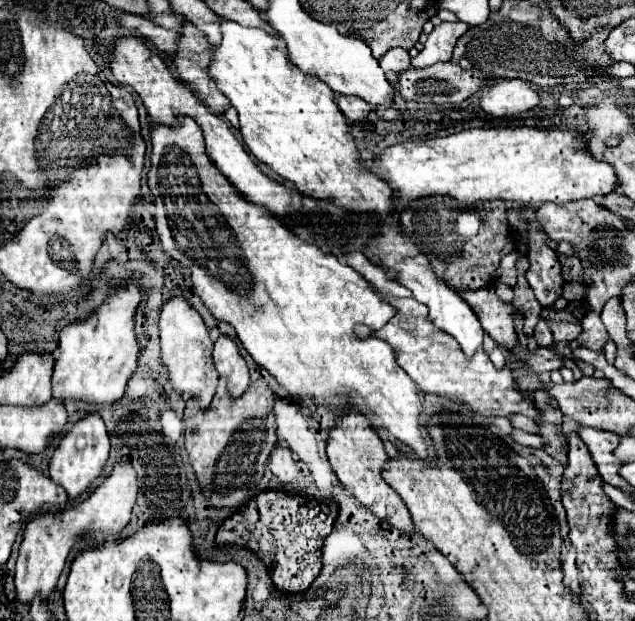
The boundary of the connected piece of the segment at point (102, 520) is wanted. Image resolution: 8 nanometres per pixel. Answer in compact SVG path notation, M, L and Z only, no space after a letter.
M116 463L110 477L102 485L96 487L96 491L82 503L78 503L72 509L66 509L58 515L42 515L28 523L24 531L24 539L20 545L18 561L16 561L16 597L20 603L32 603L32 599L38 595L42 601L48 601L50 593L54 591L58 577L64 569L64 563L68 559L70 549L78 543L78 537L84 537L86 533L98 531L106 537L106 541L118 539L118 533L128 525L132 507L136 503L136 471L128 463Z

